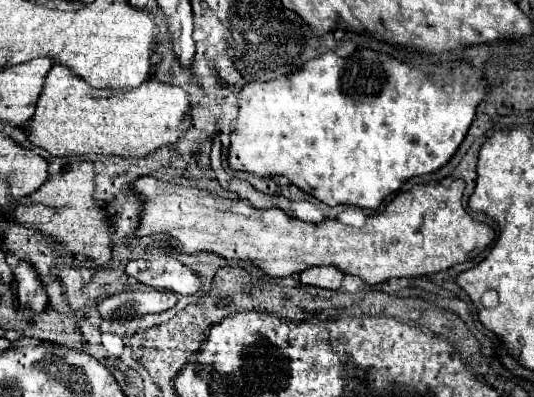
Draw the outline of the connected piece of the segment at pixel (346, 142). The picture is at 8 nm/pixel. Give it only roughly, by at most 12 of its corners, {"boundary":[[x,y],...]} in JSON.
{"boundary":[[327,51],[239,93],[229,167],[377,209],[489,91]]}

